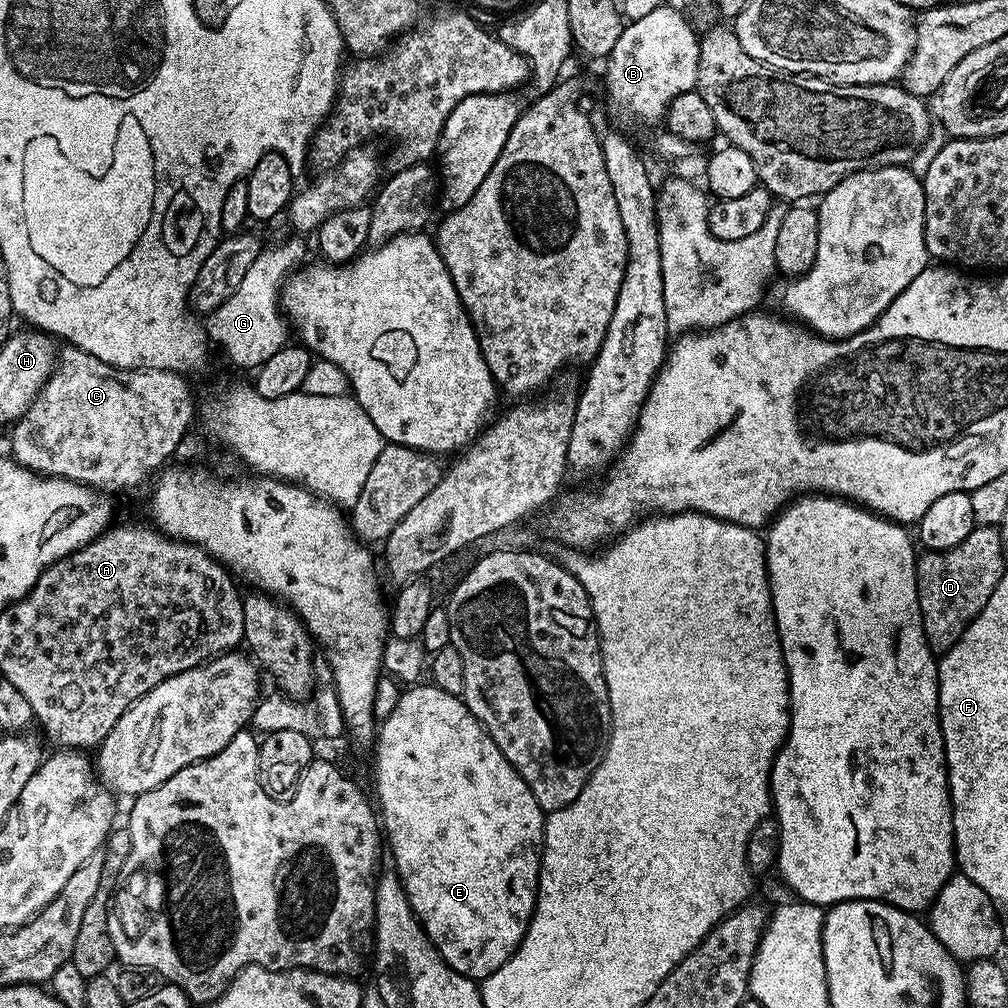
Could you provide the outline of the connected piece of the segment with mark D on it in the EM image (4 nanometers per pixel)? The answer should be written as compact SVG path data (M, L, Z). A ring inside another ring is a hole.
M992 526L973 528L968 539L963 540L948 552L925 551L916 561L916 593L920 603L920 617L924 633L933 653L943 654L956 645L960 635L968 629L968 624L986 606L990 594L998 586L1001 572L1005 571L1004 553L1006 548L1001 544L1000 533Z

